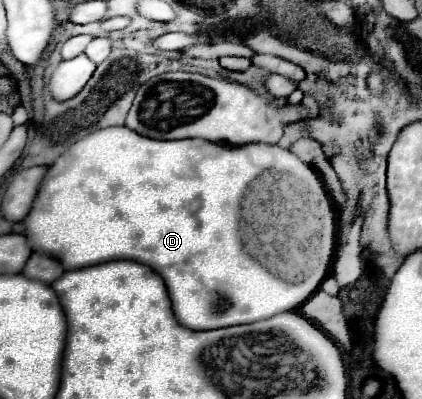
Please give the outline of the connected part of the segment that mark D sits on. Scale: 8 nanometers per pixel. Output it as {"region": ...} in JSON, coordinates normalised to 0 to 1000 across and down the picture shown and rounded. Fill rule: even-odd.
{"region":[[[299,316],[227,326],[190,356],[175,356],[156,386],[114,416],[76,526],[52,551],[66,617],[76,632],[133,647],[152,677],[185,677],[256,652],[318,652],[355,667],[370,687],[384,687],[417,802],[450,827],[592,812],[664,782],[701,777],[701,767],[711,767],[768,702],[787,612],[773,622],[758,672],[706,712],[635,687],[626,667],[607,667],[607,657],[569,627],[569,596],[559,596],[559,511],[573,501],[578,466],[588,466],[588,456],[616,436],[616,416],[626,416],[621,401],[592,391],[592,376],[607,381],[602,391],[626,391],[630,416],[682,416],[682,426],[706,421],[739,436],[735,416],[692,391],[687,376],[664,376],[659,366],[526,366],[479,346],[393,356],[341,346]]]}

